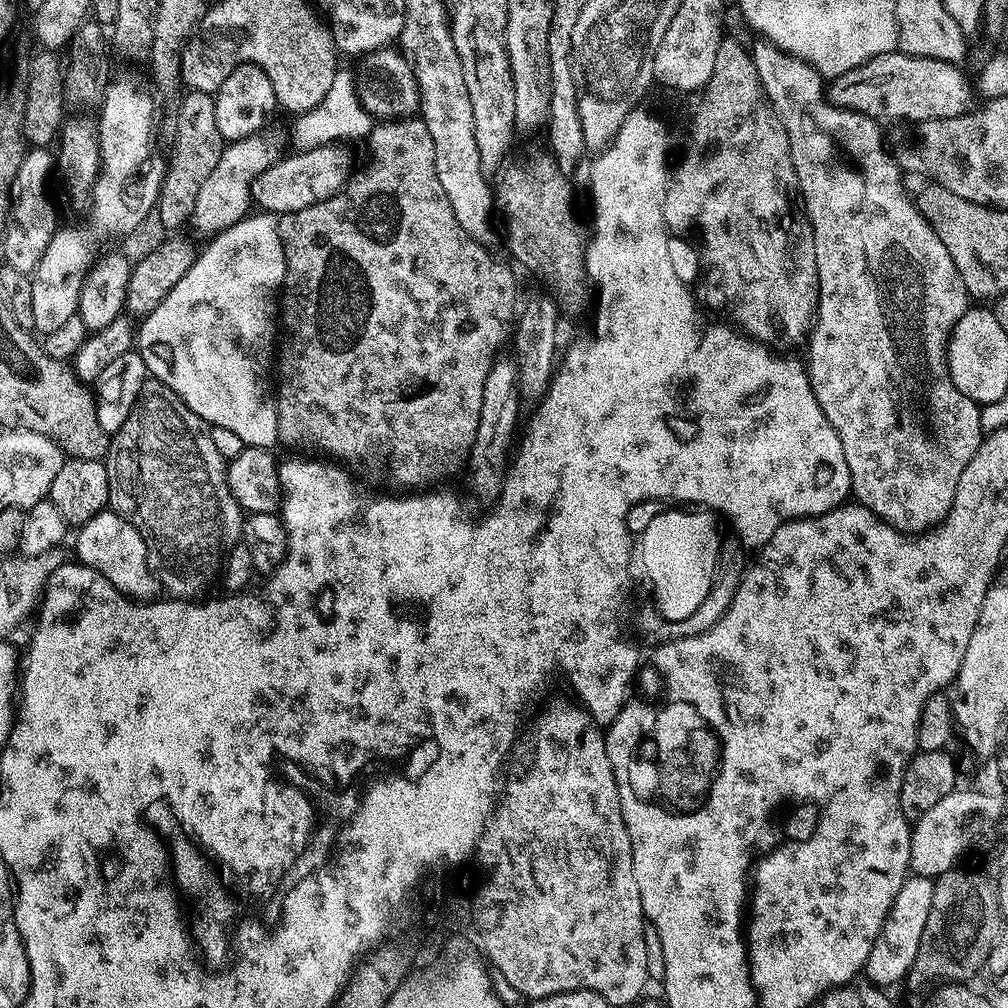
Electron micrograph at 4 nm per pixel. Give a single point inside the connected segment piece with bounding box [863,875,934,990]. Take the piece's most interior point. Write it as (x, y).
(892, 956)

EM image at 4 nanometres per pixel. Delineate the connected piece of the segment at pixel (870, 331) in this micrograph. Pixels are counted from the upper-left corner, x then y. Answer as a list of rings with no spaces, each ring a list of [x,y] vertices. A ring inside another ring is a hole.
[[[756,42],[752,44],[750,51],[754,66],[758,70],[758,78],[764,87],[764,95],[768,97],[772,111],[786,130],[790,158],[800,187],[799,197],[804,211],[808,213],[808,221],[814,234],[814,258],[818,258],[820,301],[816,307],[814,327],[806,344],[806,349],[808,348],[806,371],[814,390],[814,398],[818,398],[818,406],[822,406],[822,414],[826,414],[830,426],[834,426],[842,442],[842,454],[846,454],[846,466],[850,466],[851,495],[891,528],[931,530],[937,524],[941,524],[951,510],[958,490],[958,478],[962,478],[962,470],[966,470],[970,458],[974,458],[982,439],[979,424],[981,405],[963,396],[958,386],[954,386],[952,376],[948,373],[946,351],[948,338],[954,326],[962,318],[962,314],[966,314],[970,307],[970,297],[962,282],[962,274],[958,274],[958,266],[954,266],[954,258],[950,258],[946,246],[942,246],[938,234],[934,234],[930,222],[922,218],[910,192],[908,196],[907,190],[904,189],[904,180],[900,177],[902,169],[893,157],[892,160],[888,157],[888,152],[884,149],[884,136],[880,133],[881,125],[866,114],[847,112],[844,108],[832,104],[826,97],[825,77],[819,76],[809,64],[786,54],[781,48],[775,48],[773,44],[767,42]]]

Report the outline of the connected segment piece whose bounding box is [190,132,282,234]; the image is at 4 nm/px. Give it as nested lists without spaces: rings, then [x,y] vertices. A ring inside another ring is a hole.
[[[266,133],[250,134],[242,139],[231,141],[225,147],[218,166],[214,166],[206,182],[202,182],[202,190],[198,190],[198,202],[194,202],[191,227],[208,232],[207,234],[225,232],[227,228],[249,215],[254,204],[251,194],[252,183],[268,167],[274,166],[282,156],[277,140]]]

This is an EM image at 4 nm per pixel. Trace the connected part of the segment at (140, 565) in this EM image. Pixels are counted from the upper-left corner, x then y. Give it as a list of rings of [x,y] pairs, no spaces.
[[[105,510],[99,512],[90,522],[79,525],[76,536],[76,556],[79,563],[88,568],[98,570],[106,582],[110,582],[116,589],[137,602],[151,602],[157,599],[162,585],[157,573],[148,564],[148,551],[142,534],[126,517],[119,512]]]

